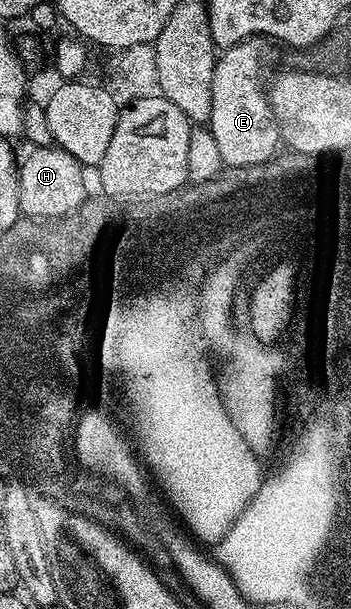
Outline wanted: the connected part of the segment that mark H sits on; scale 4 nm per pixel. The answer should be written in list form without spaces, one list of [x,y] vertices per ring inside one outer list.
[[[46,144],[22,155],[18,163],[19,183],[17,200],[20,215],[25,217],[61,217],[64,212],[74,208],[89,197],[87,182],[83,179],[85,168],[69,152],[59,146]]]

